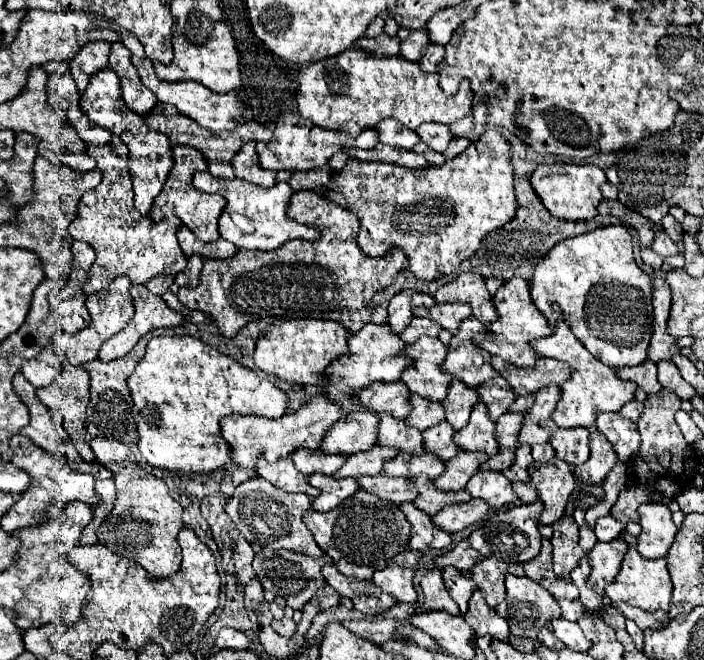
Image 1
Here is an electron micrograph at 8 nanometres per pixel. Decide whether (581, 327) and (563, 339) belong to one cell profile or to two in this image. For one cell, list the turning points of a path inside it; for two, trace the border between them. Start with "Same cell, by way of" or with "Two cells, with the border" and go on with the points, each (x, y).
Two cells, with the border (556, 324), (563, 318), (566, 318), (572, 333), (582, 342), (582, 345), (604, 365), (609, 365), (616, 370)

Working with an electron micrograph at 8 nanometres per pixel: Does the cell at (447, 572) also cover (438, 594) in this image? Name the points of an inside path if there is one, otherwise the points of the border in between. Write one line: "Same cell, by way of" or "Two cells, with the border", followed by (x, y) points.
Two cells, with the border (441, 570), (444, 585), (446, 586), (446, 589), (448, 589), (449, 594), (452, 596), (452, 599), (454, 599), (454, 601), (458, 604), (461, 615)

